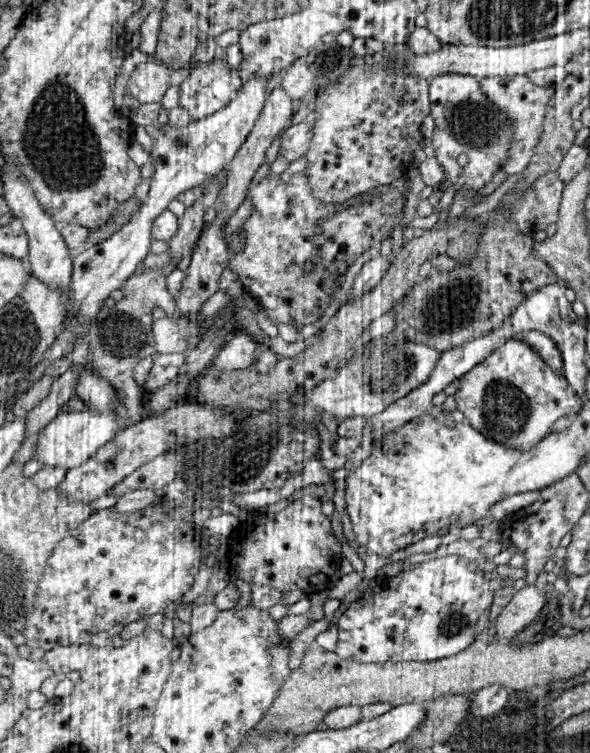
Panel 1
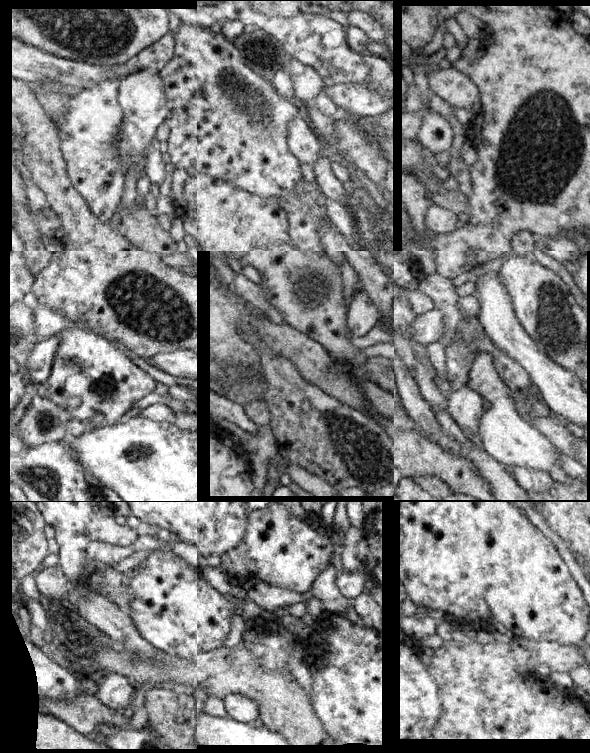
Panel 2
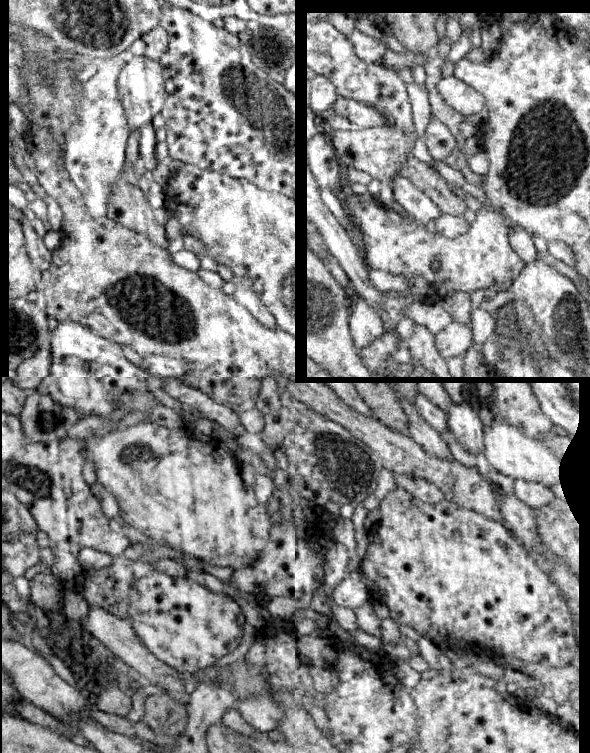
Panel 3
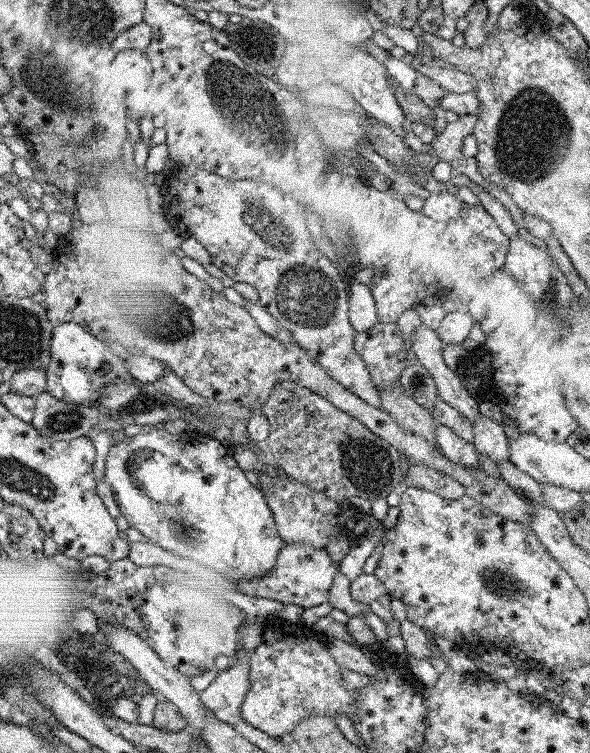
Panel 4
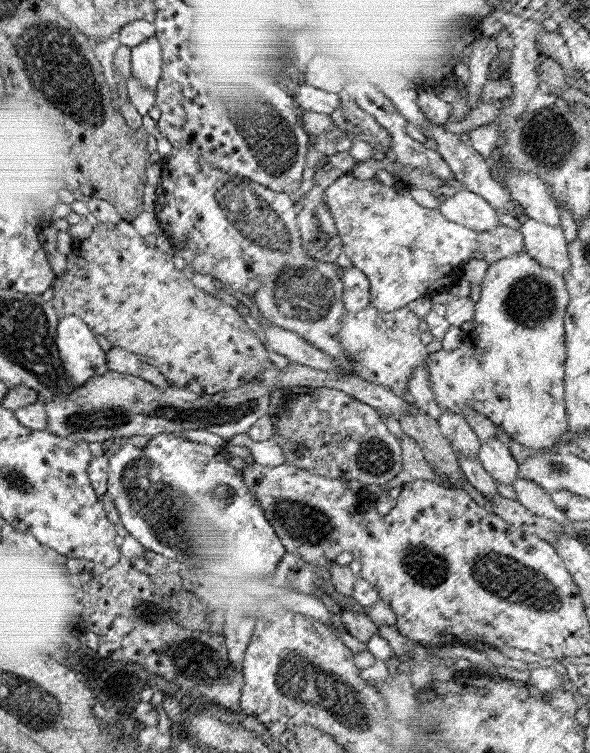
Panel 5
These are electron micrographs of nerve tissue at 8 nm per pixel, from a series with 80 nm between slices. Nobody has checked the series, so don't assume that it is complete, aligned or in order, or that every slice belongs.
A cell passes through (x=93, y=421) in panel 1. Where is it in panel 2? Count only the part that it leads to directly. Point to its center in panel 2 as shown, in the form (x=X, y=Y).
(x=509, y=439)

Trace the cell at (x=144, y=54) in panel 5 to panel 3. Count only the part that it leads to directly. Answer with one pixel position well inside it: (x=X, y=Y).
(x=140, y=87)

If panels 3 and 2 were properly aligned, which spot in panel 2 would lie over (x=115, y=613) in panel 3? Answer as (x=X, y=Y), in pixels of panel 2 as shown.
(x=124, y=608)

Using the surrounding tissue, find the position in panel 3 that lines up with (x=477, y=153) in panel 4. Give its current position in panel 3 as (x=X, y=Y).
(x=494, y=171)

